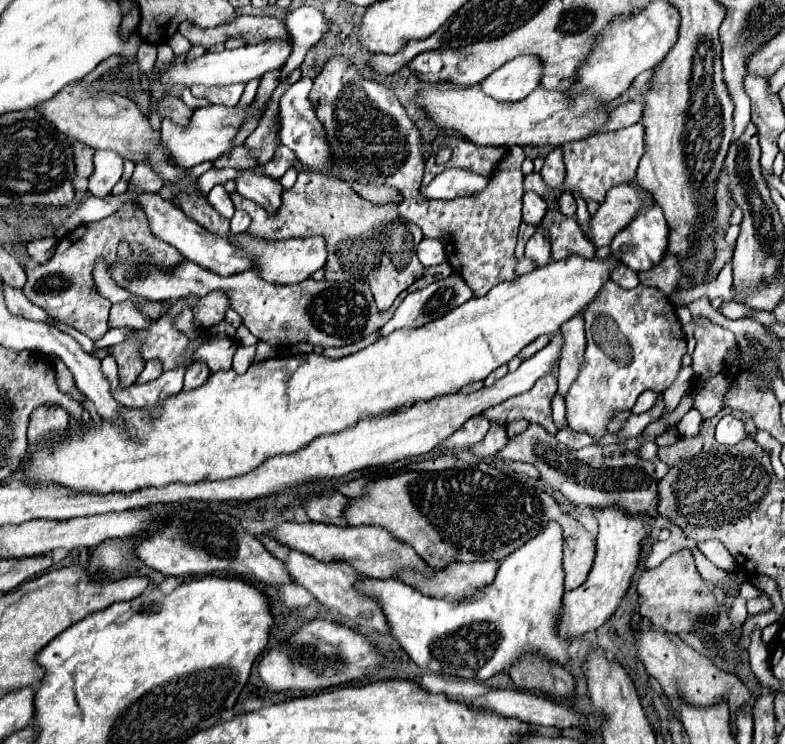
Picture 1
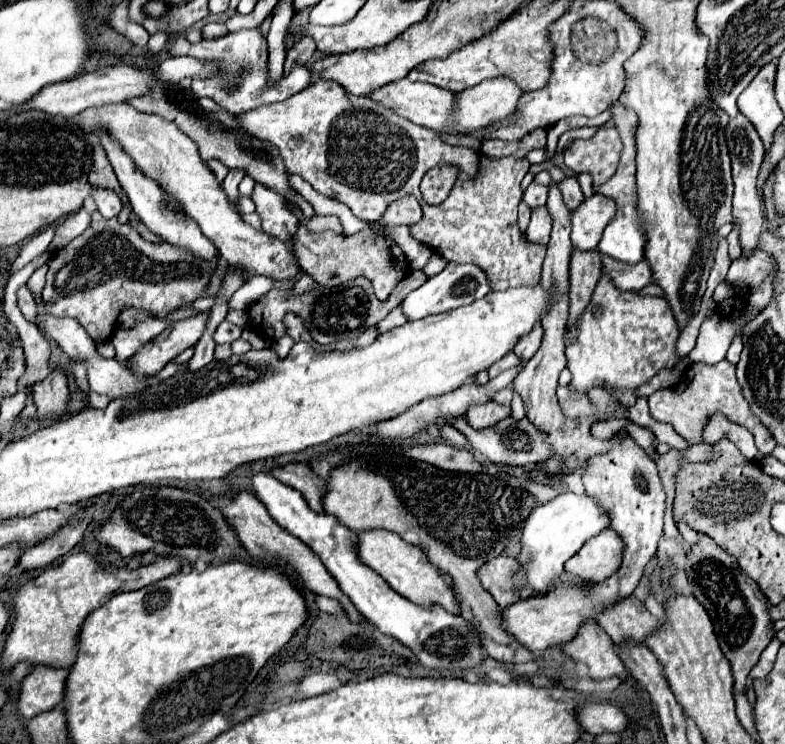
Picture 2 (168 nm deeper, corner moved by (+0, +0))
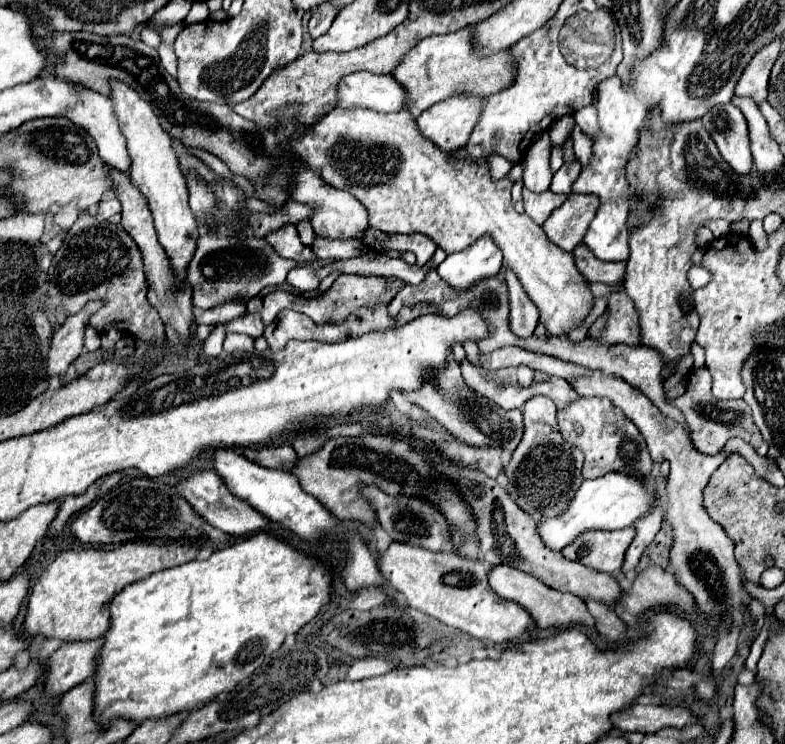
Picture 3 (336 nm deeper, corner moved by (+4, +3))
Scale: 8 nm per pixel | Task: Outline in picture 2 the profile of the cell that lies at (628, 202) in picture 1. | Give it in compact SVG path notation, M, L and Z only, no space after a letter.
M599 193L585 199L571 211L571 243L575 249L591 251L597 247L605 225L615 215L615 203Z

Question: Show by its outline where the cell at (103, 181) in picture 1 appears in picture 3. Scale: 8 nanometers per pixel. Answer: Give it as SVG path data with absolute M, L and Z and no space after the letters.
M109 196L109 198L105 198L105 200L99 202L99 214L97 214L97 218L107 220L107 218L111 218L117 212L121 212L121 204L119 204L119 200L115 196Z

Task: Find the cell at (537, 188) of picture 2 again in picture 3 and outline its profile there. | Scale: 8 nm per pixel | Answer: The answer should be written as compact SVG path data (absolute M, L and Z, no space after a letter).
M547 132L537 134L523 162L523 184L535 194L549 190L551 176L553 176L549 170L549 154L551 154L551 142Z

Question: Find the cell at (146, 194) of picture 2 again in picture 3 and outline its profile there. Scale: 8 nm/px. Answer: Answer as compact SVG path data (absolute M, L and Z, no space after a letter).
M89 90L89 94L85 94L85 98L81 98L81 102L65 116L89 132L89 136L97 142L99 156L105 164L115 166L123 174L129 174L131 160L127 142L119 130L113 102L109 98Z

